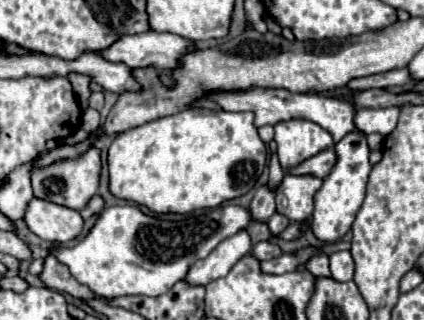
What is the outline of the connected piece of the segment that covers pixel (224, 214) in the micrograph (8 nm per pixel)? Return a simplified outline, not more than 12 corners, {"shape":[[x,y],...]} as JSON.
{"shape":[[228,205],[100,213],[56,257],[98,297],[162,295],[254,223]]}

